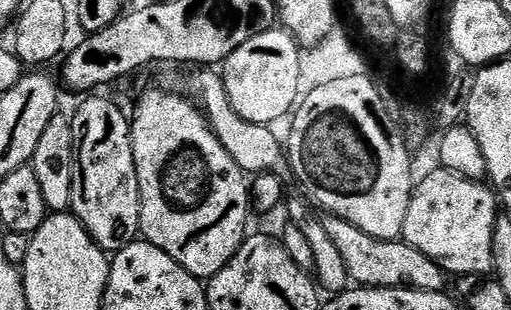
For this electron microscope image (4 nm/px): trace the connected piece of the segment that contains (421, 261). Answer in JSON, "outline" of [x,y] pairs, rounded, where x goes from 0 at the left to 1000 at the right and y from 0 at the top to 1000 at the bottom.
{"outline":[[[652,697],[632,700],[630,719],[642,745],[644,768],[650,771],[650,787],[658,787],[658,803],[665,810],[665,826],[681,861],[687,913],[708,929],[736,935],[793,929],[798,935],[836,935],[847,948],[875,932],[873,906],[877,897],[865,861],[853,855],[838,826],[830,826],[830,813],[800,794],[796,781],[785,774],[761,781],[730,768],[705,748],[705,735]]]}

